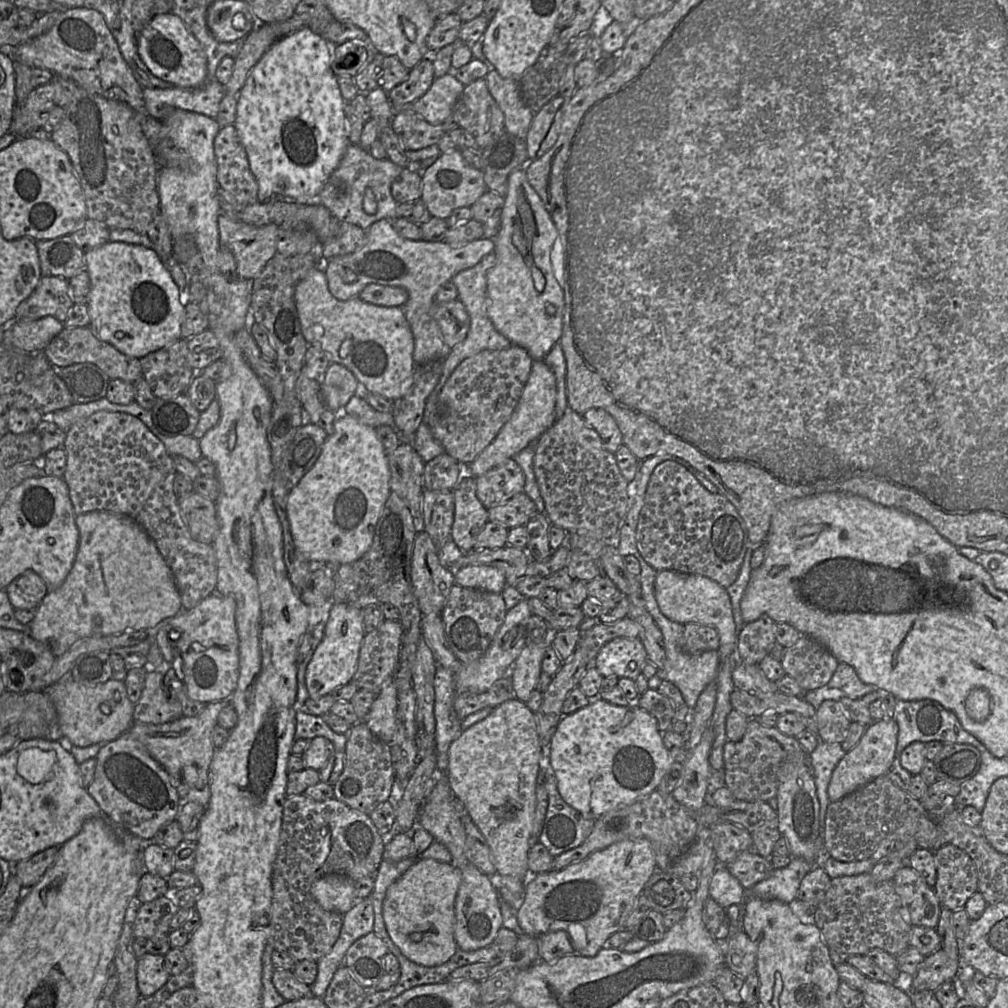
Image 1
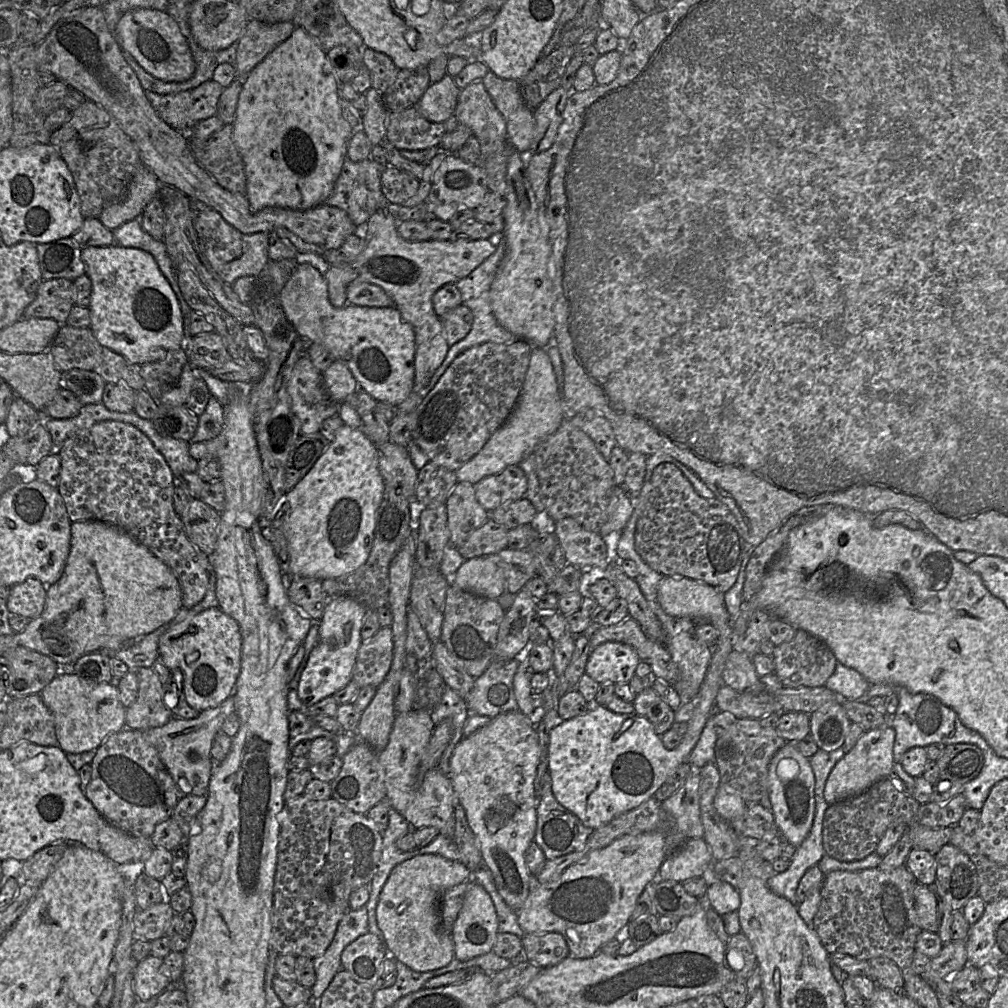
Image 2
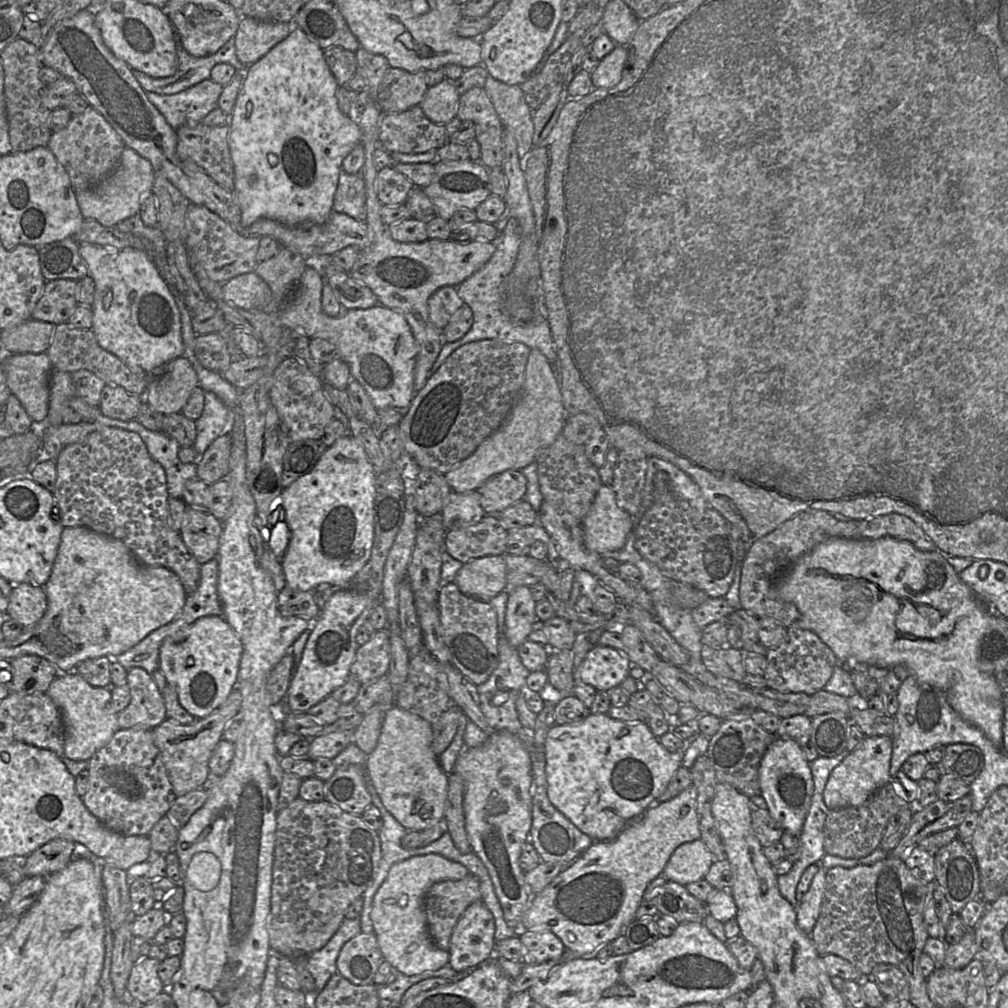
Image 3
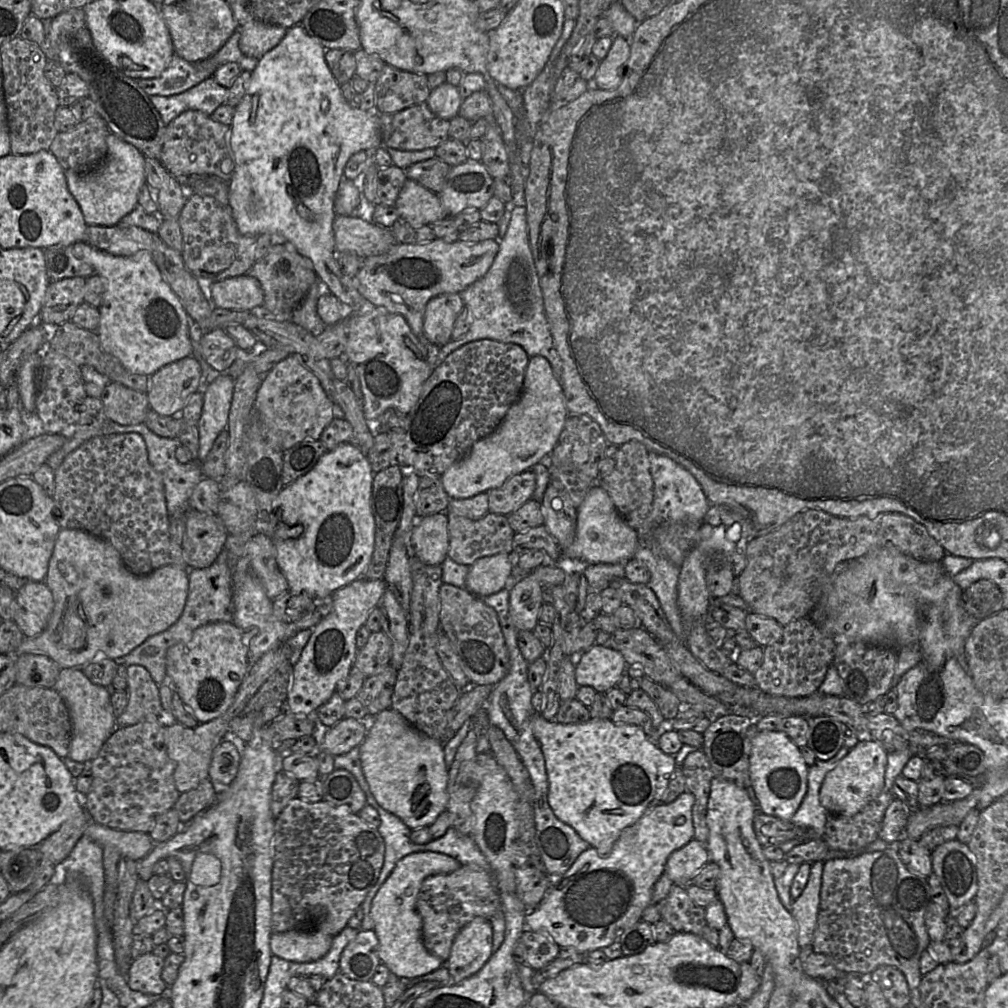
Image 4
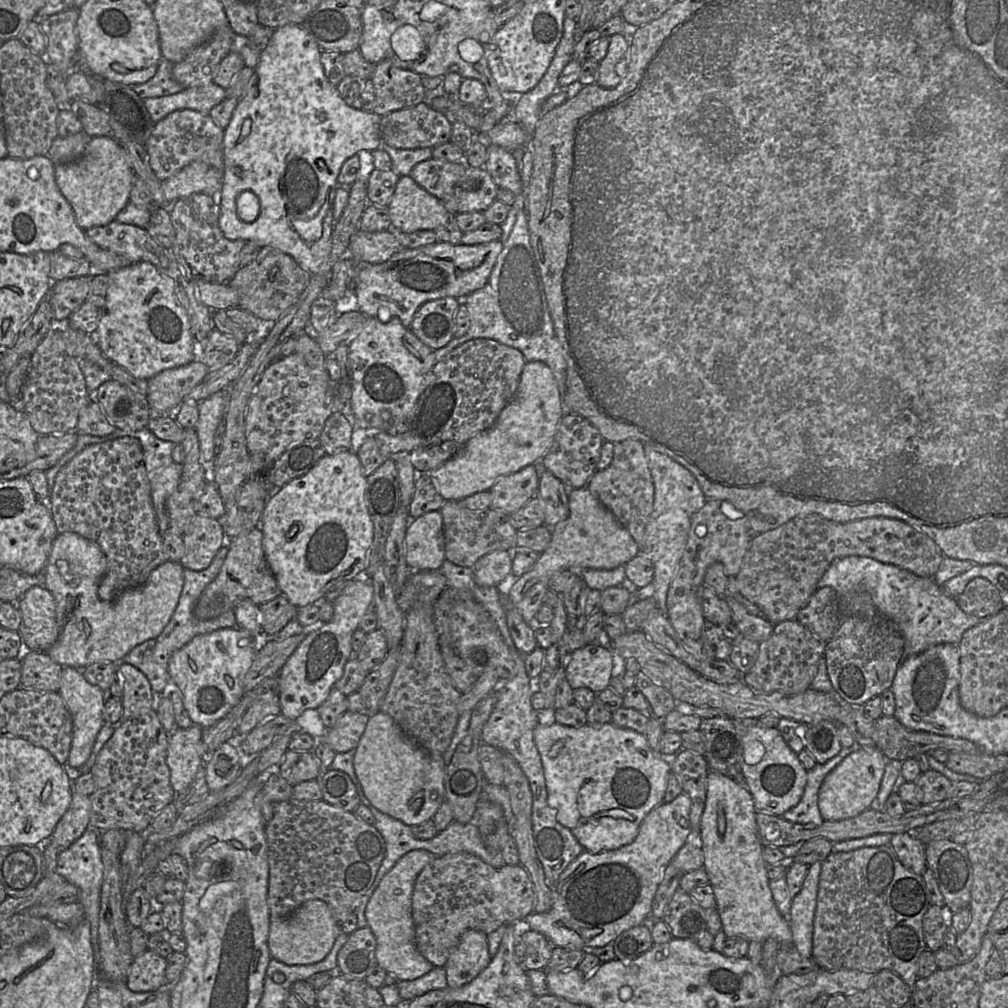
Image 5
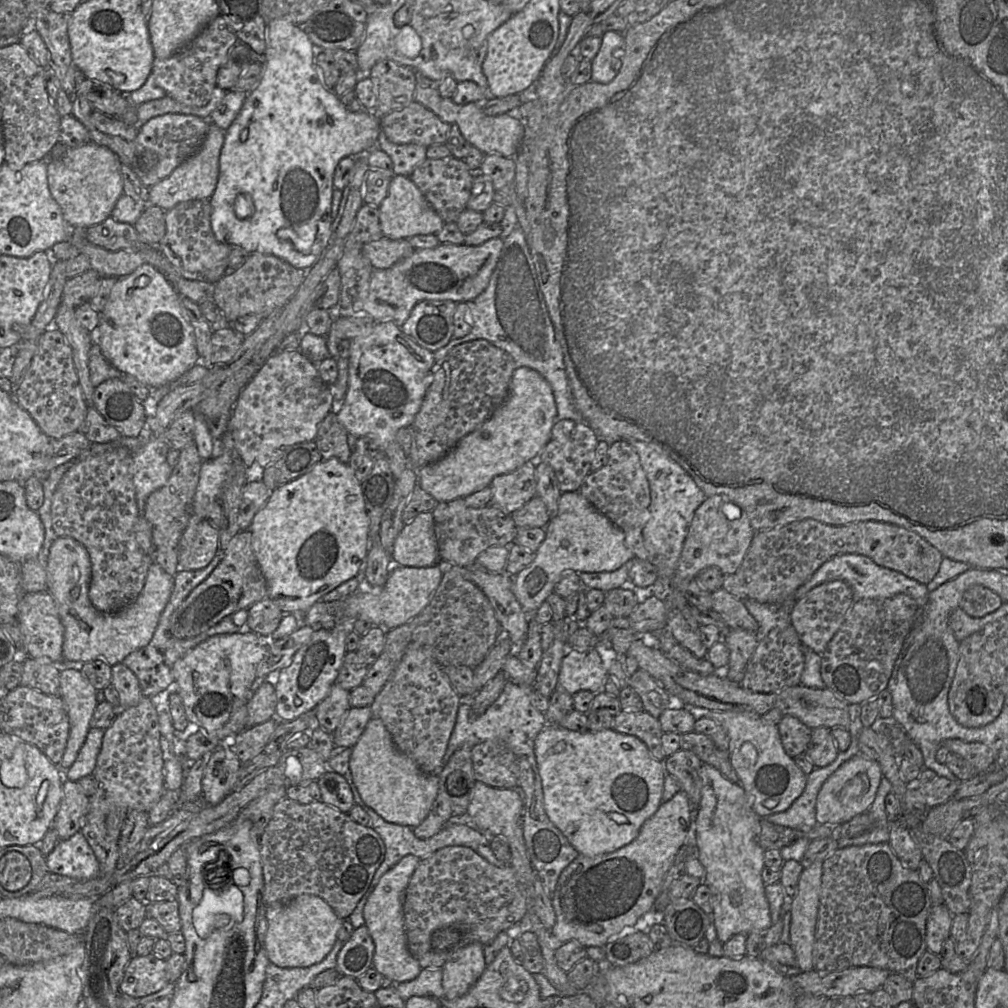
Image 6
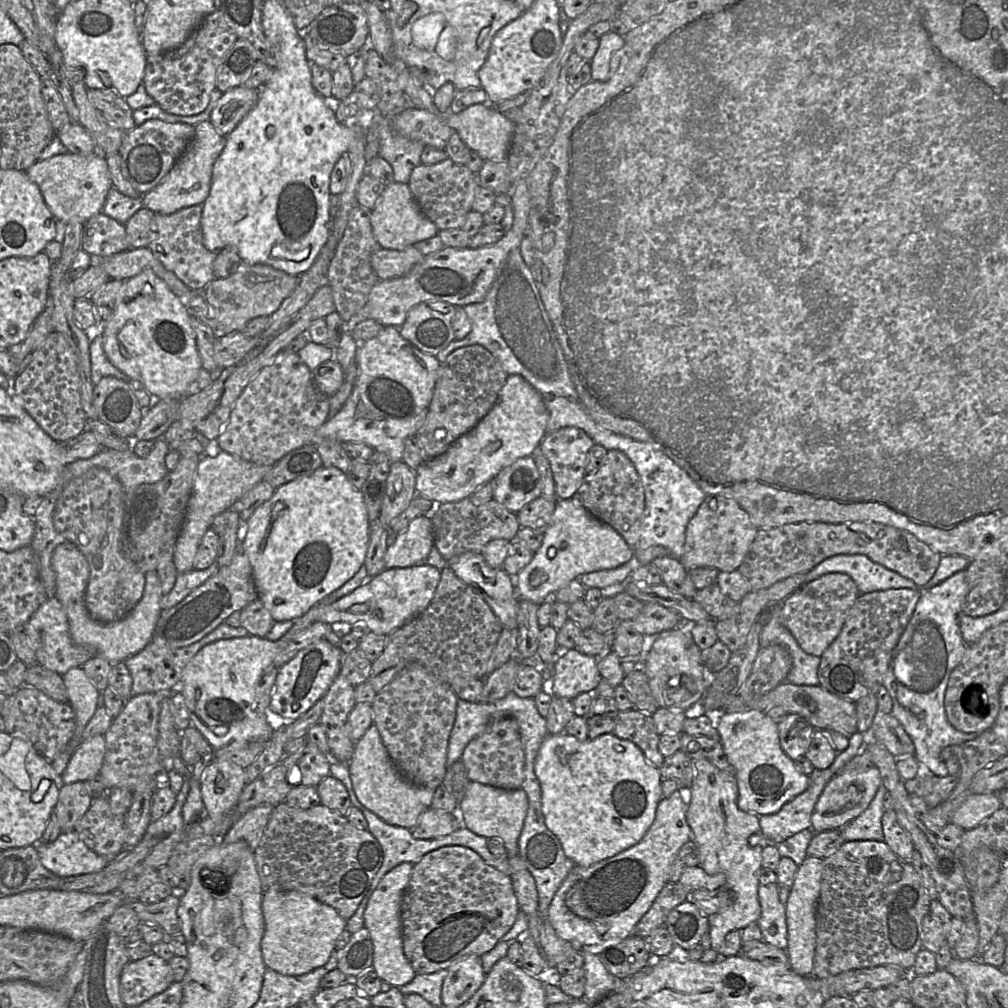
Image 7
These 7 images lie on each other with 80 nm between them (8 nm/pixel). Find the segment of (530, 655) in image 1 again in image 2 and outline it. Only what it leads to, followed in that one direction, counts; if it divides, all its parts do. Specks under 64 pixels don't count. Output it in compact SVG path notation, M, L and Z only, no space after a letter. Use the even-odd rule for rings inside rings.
M529 642L516 656L515 659L519 662L519 666L513 681L514 694L517 701L518 710L527 716L531 716L534 713L534 707L531 700L531 678L534 672L530 668L527 660L532 646L534 646L534 644Z

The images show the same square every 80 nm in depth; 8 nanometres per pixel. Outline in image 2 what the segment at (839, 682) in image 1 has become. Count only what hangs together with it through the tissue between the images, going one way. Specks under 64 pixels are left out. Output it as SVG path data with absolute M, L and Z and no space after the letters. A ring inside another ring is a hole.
M839 662L836 664L836 668L834 673L828 678L825 683L825 687L835 693L839 693L848 700L851 701L859 701L859 702L866 702L873 697L880 697L880 695L871 695L868 696L868 690L871 684L866 681L861 674L859 674L856 670L848 668Z

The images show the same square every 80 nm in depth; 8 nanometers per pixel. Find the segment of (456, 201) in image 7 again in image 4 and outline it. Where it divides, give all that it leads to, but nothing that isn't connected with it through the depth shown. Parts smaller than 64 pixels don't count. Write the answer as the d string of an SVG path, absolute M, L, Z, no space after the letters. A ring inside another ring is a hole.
M433 157L417 162L404 171L407 179L414 180L428 190L438 194L444 186L446 176L450 169L451 167L443 160Z

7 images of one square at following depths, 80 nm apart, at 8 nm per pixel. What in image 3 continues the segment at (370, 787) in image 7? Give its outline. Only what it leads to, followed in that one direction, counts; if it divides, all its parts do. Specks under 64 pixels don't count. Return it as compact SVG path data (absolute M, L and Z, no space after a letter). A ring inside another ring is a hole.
M393 706L385 713L376 747L367 755L365 779L371 782L385 808L408 831L421 831L438 823L442 823L445 828L444 810L448 774L441 769L438 756L432 750L432 739L431 723L417 714Z

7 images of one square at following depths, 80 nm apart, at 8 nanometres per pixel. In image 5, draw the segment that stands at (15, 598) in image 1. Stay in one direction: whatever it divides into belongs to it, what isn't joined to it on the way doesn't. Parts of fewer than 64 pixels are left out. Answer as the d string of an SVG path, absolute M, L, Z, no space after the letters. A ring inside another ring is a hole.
M43 586L31 587L17 603L21 615L19 634L27 651L46 652L59 635L55 600Z

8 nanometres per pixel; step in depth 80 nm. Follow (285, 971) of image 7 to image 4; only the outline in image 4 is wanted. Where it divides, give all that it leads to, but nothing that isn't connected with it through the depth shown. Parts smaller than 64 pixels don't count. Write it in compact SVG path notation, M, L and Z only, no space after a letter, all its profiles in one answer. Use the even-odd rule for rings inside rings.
M315 927L272 933L269 944L272 956L289 962L307 963L325 956L332 940L332 936Z

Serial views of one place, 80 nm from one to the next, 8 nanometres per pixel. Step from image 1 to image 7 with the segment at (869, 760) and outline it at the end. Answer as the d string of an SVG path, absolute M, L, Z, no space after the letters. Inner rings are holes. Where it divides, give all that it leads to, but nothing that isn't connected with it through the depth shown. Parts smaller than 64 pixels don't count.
M874 765L864 770L840 771L826 784L811 817L814 833L841 830L859 816L871 803L882 783L879 769Z

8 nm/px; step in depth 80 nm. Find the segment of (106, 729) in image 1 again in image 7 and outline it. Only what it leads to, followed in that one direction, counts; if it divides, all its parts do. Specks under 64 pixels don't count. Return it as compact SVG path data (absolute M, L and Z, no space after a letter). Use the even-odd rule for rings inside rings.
M75 667L63 675L68 693L68 703L76 716L74 739L81 739L82 733L97 708L98 690L91 683L83 668Z

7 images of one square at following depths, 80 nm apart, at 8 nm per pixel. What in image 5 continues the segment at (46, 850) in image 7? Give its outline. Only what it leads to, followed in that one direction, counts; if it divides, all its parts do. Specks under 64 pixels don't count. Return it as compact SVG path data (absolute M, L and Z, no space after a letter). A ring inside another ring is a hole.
M91 827L68 848L60 851L57 856L55 872L61 875L69 883L79 889L78 901L82 904L85 919L89 922L89 928L97 928L99 922L100 892L103 880L103 863L101 860L100 835L102 830Z

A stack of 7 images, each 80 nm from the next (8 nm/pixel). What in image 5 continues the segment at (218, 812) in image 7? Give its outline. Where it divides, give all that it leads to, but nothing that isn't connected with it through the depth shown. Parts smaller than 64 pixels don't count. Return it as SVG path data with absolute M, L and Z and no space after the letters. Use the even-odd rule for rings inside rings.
M227 741L206 759L206 782L210 791L218 791L231 784L241 771L241 756Z

